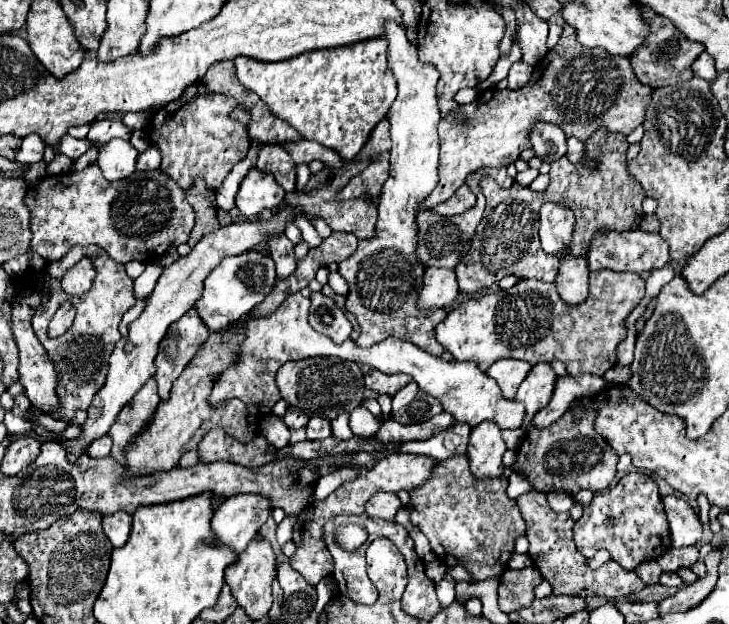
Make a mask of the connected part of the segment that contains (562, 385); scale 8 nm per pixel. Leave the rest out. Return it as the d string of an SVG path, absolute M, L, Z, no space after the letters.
M564 374L564 376L558 376L556 382L554 382L554 394L552 394L550 404L534 416L532 424L538 426L538 428L550 426L552 422L556 422L570 408L570 404L576 398L598 394L606 386L608 384L600 376L594 376L594 374L580 374L580 376Z

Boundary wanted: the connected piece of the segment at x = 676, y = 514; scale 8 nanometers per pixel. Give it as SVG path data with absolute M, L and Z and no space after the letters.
M664 496L664 508L670 522L672 546L694 546L702 538L702 520L696 510L680 496Z

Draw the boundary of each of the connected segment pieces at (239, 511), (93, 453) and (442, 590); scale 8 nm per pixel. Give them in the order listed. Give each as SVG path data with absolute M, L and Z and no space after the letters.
M258 494L230 496L212 516L212 536L218 546L240 554L266 522L270 502Z
M102 436L100 440L94 440L90 446L86 446L86 454L96 460L110 454L110 436Z
M444 578L436 583L435 590L442 608L448 607L455 600L455 584L451 578Z

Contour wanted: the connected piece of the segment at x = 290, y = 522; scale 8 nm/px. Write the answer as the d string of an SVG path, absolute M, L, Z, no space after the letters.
M297 514L296 516L290 515L286 516L278 525L276 528L276 536L277 541L280 545L285 544L286 542L290 541L292 539L292 533L293 533L293 526L298 521L298 516L301 514Z

